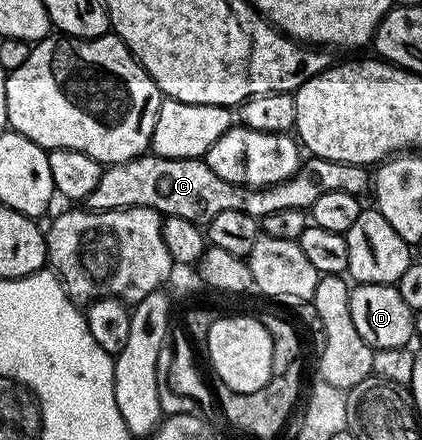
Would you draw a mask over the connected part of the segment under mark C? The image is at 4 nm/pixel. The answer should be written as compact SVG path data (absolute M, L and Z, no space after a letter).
M146 154L136 156L125 164L108 165L101 173L99 186L91 190L83 204L86 209L95 212L110 212L116 208L153 208L162 217L178 216L205 226L211 218L215 218L215 214L223 214L223 210L243 210L243 214L260 218L275 214L275 210L312 209L313 204L323 194L331 194L331 190L343 190L361 198L370 188L371 172L368 167L331 162L318 156L306 159L291 178L275 186L248 188L219 178L219 174L215 174L215 170L211 170L204 159L172 160Z

